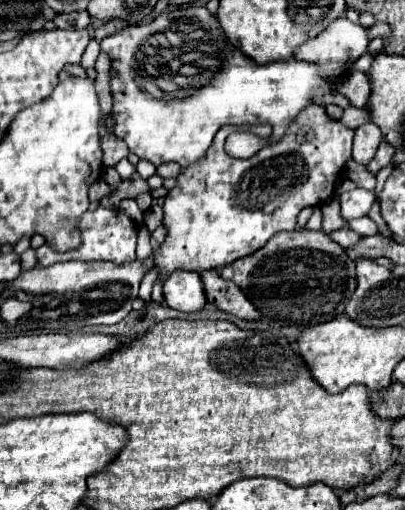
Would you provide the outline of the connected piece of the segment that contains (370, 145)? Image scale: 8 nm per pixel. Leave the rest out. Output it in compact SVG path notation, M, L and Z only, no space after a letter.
M366 122L362 124L360 128L356 128L354 132L354 150L352 150L352 158L358 162L358 164L368 164L378 146L382 142L382 132L378 130L378 126L374 126L374 122Z

